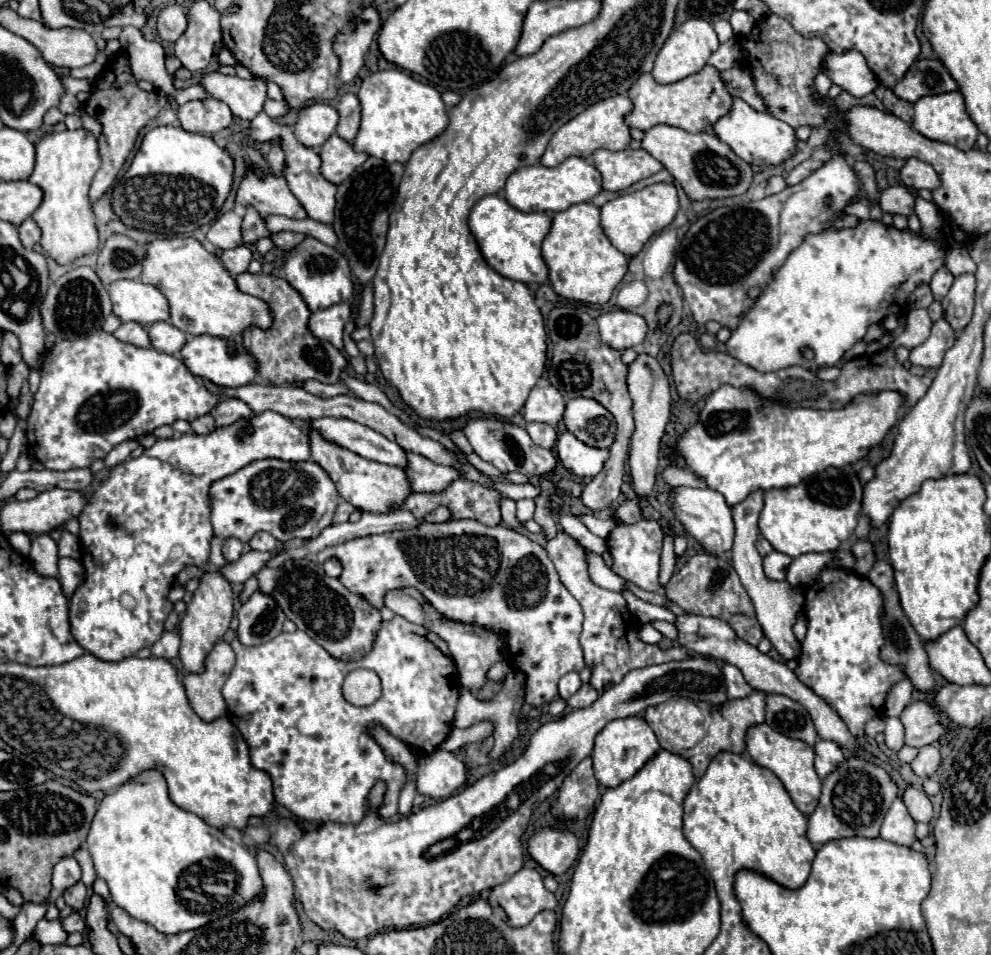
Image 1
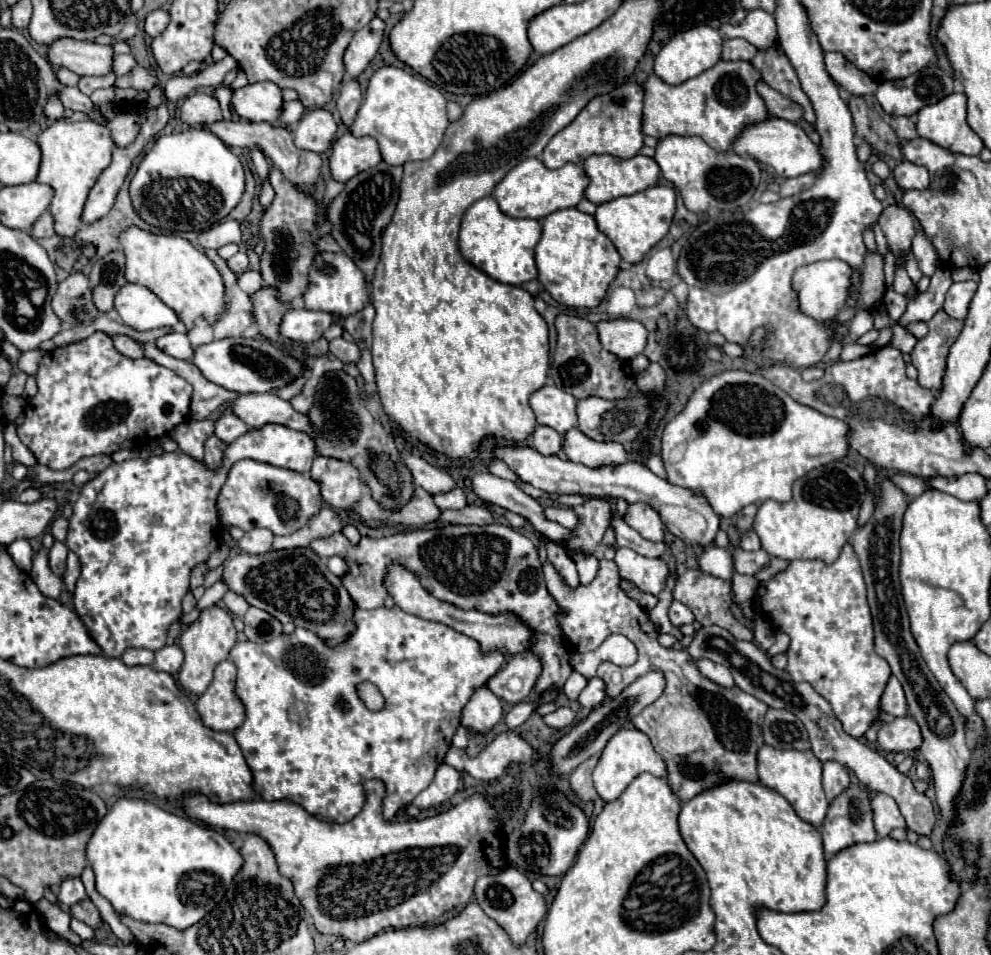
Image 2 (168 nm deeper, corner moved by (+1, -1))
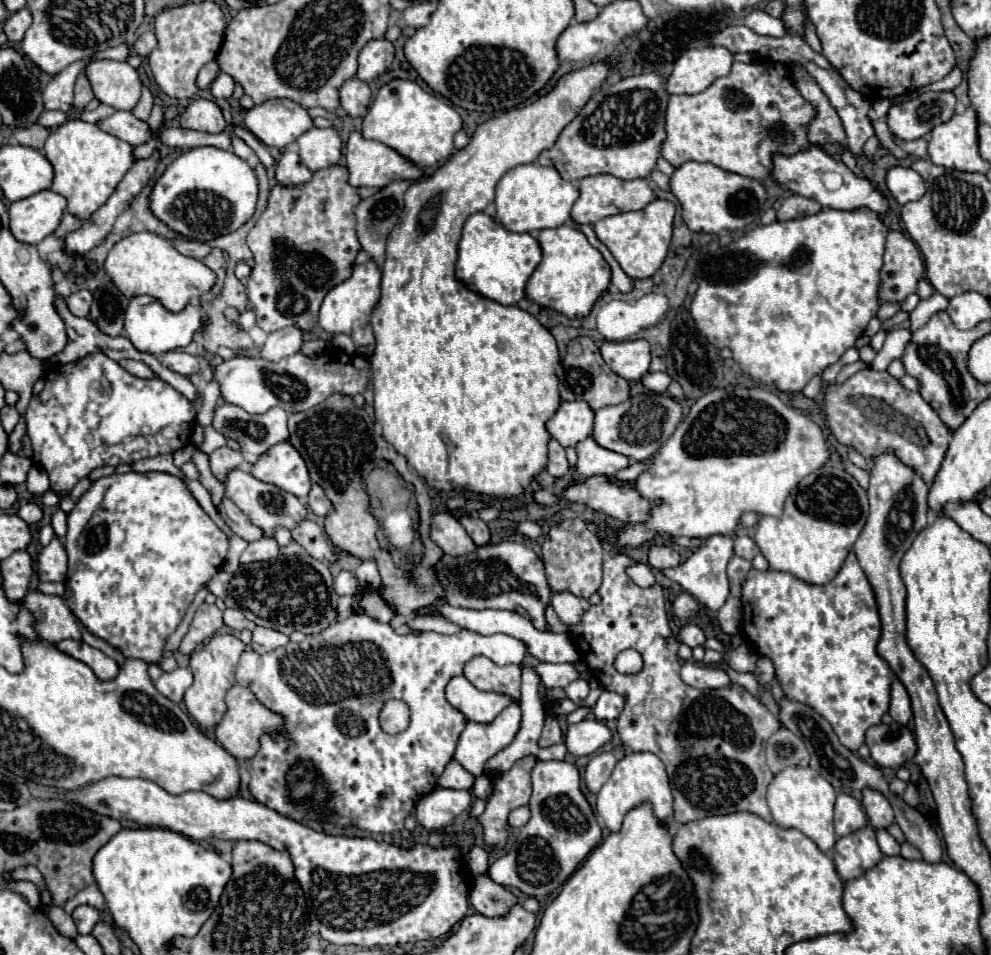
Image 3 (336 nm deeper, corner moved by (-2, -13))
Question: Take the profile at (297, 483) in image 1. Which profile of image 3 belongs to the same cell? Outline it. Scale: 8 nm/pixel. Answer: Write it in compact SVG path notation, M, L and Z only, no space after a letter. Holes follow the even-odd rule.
M232 470L228 474L228 490L226 490L226 494L248 516L248 520L264 532L266 538L272 538L278 528L294 530L308 516L308 506L304 504L304 500L300 500L298 496L294 496L290 492L284 492L282 488L278 488L274 484L266 484L266 482L254 478L248 472L242 472L242 470Z

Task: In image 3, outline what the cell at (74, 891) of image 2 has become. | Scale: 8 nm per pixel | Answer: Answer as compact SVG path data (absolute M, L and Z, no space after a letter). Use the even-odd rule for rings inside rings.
M82 904L82 906L74 908L72 918L74 918L80 934L90 934L90 930L94 928L94 924L100 920L100 912L96 908L92 908L92 906Z

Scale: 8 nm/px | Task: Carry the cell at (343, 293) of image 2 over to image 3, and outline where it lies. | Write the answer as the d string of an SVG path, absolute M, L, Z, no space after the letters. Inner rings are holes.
M370 260L368 266L360 264L360 266L352 266L352 276L344 282L340 282L338 286L334 286L322 306L320 306L320 314L318 314L318 326L324 328L330 334L348 334L352 336L356 346L368 346L370 352L374 350L374 334L372 334L372 324L370 324L370 316L372 310L376 308L380 300L380 270L378 266L374 266L374 262Z

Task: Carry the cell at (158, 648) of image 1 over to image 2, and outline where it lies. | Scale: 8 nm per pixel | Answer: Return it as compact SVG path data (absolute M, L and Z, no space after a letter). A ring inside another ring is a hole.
M163 646L161 650L155 652L155 662L153 668L159 672L167 672L171 676L177 676L183 666L183 652L179 646Z

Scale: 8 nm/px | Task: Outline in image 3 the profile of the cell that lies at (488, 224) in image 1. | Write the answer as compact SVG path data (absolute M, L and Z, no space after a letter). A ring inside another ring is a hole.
M484 212L472 214L464 228L458 244L458 262L456 278L464 282L470 290L496 300L504 306L518 304L526 296L526 284L534 268L540 264L542 252L540 244L532 234L514 234L508 232L500 222Z

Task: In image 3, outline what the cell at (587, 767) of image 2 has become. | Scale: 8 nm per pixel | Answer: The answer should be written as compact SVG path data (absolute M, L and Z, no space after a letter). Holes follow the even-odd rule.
M602 752L602 754L592 756L592 760L588 762L586 772L584 772L584 782L586 782L588 792L596 794L602 788L602 784L610 778L614 766L616 766L614 752Z

